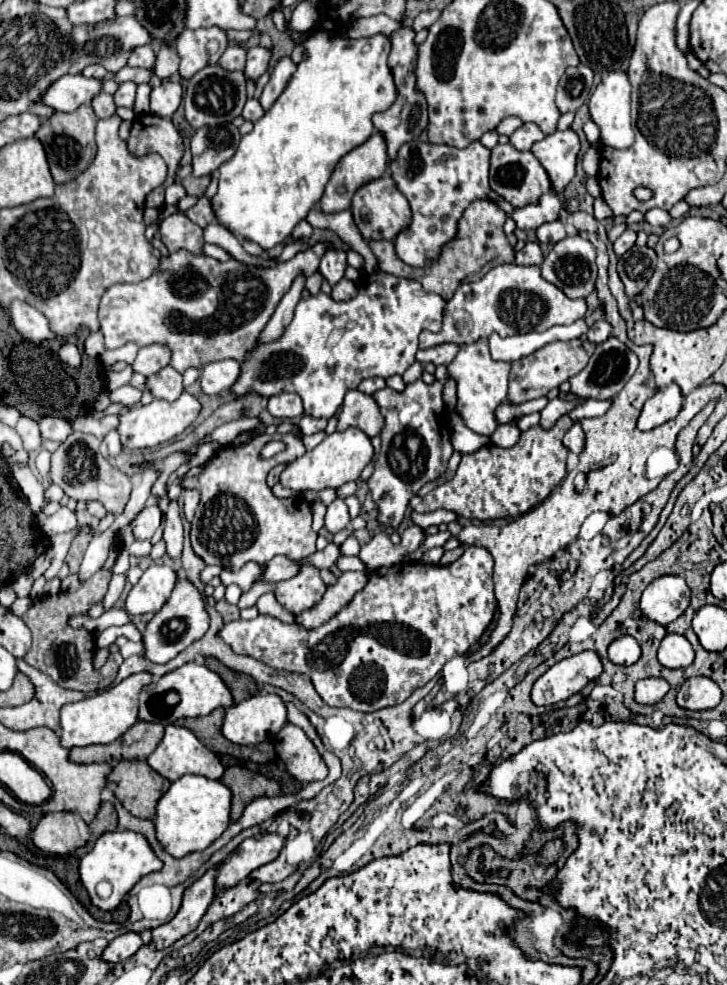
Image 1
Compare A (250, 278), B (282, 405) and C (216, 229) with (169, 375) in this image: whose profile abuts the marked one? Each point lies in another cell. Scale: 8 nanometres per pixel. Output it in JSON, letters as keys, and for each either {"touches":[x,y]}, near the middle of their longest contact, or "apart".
{"A":{"touches":[175,369]},"B":"apart","C":"apart"}

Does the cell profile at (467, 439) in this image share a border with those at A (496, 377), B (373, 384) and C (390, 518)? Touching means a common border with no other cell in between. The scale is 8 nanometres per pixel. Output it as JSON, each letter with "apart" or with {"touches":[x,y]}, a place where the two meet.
{"A":{"touches":[470,428]},"B":"apart","C":{"touches":[449,434]}}

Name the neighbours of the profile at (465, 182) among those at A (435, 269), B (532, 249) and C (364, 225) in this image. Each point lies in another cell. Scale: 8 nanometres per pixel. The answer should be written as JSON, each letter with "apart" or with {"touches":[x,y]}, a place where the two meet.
{"A":{"touches":[446,244]},"B":"apart","C":{"touches":[407,202]}}

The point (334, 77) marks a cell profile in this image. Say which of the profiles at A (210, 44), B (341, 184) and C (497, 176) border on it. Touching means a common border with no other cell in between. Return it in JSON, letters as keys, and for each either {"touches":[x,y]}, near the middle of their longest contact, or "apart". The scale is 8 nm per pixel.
{"A":"apart","B":{"touches":[339,161]},"C":"apart"}

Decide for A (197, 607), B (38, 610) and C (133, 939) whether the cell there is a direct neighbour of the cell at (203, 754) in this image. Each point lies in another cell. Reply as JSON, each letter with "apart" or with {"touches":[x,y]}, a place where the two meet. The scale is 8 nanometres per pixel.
{"A":"apart","B":"apart","C":"apart"}

